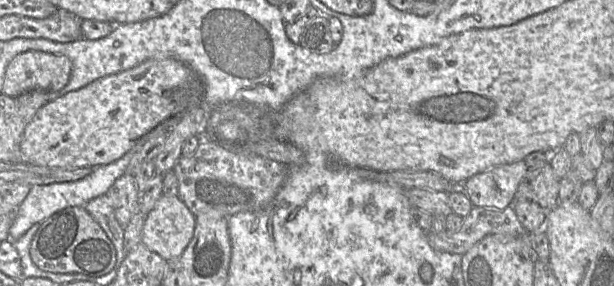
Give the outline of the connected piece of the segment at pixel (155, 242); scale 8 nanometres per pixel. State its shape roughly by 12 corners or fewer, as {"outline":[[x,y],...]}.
{"outline":[[162,195],[141,243],[163,259],[180,256],[196,218],[178,196]]}

